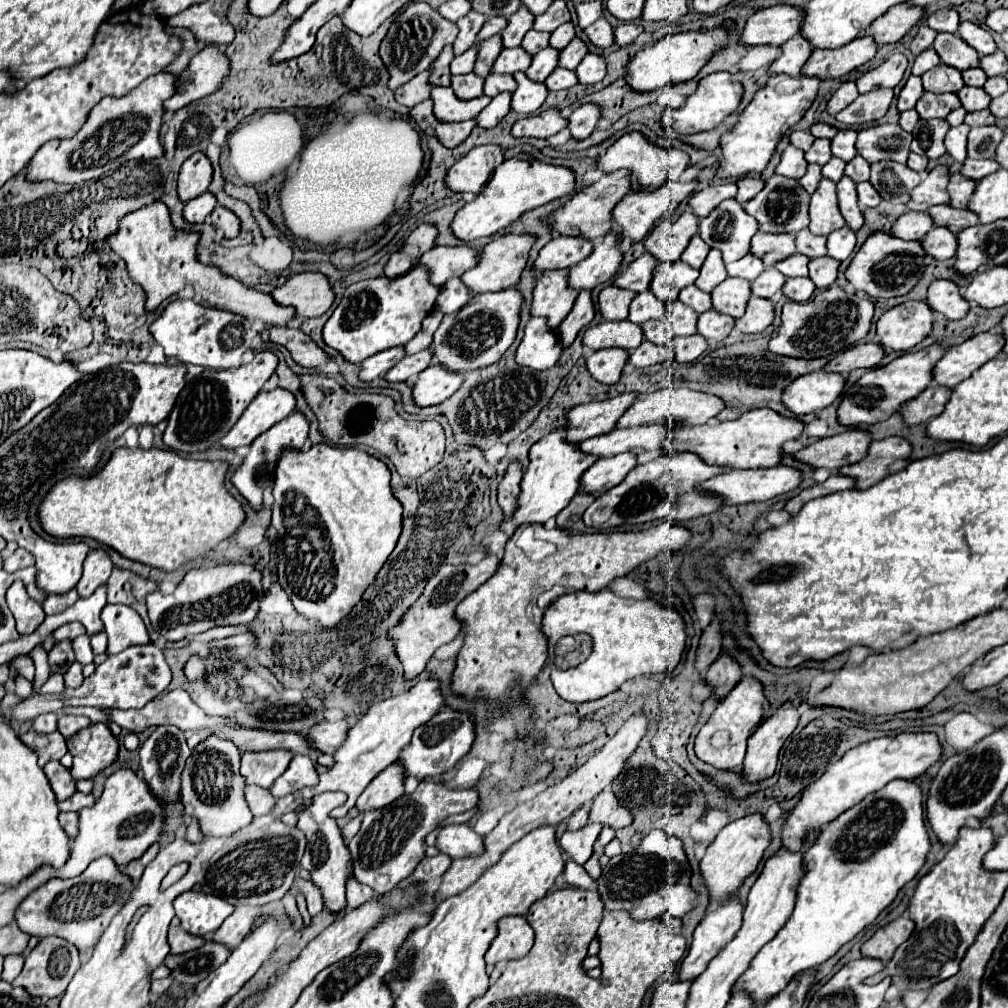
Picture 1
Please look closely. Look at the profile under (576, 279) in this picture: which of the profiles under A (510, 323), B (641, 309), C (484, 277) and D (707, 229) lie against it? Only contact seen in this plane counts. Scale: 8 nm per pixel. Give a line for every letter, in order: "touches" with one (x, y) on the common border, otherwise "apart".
A: apart
B: apart
C: apart
D: apart

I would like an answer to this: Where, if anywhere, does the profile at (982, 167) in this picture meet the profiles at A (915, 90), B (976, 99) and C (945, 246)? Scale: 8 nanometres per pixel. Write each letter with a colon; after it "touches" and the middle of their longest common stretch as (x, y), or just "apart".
A: apart
B: apart
C: apart

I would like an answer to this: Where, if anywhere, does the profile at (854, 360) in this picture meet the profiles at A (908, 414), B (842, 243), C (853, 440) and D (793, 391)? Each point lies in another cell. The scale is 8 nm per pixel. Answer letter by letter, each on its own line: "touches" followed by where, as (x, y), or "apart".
A: apart
B: apart
C: apart
D: touches (834, 372)

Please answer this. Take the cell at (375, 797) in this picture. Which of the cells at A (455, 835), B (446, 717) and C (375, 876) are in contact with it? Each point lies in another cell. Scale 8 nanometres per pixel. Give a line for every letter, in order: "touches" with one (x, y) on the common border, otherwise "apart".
A: apart
B: touches (402, 769)
C: touches (383, 806)

